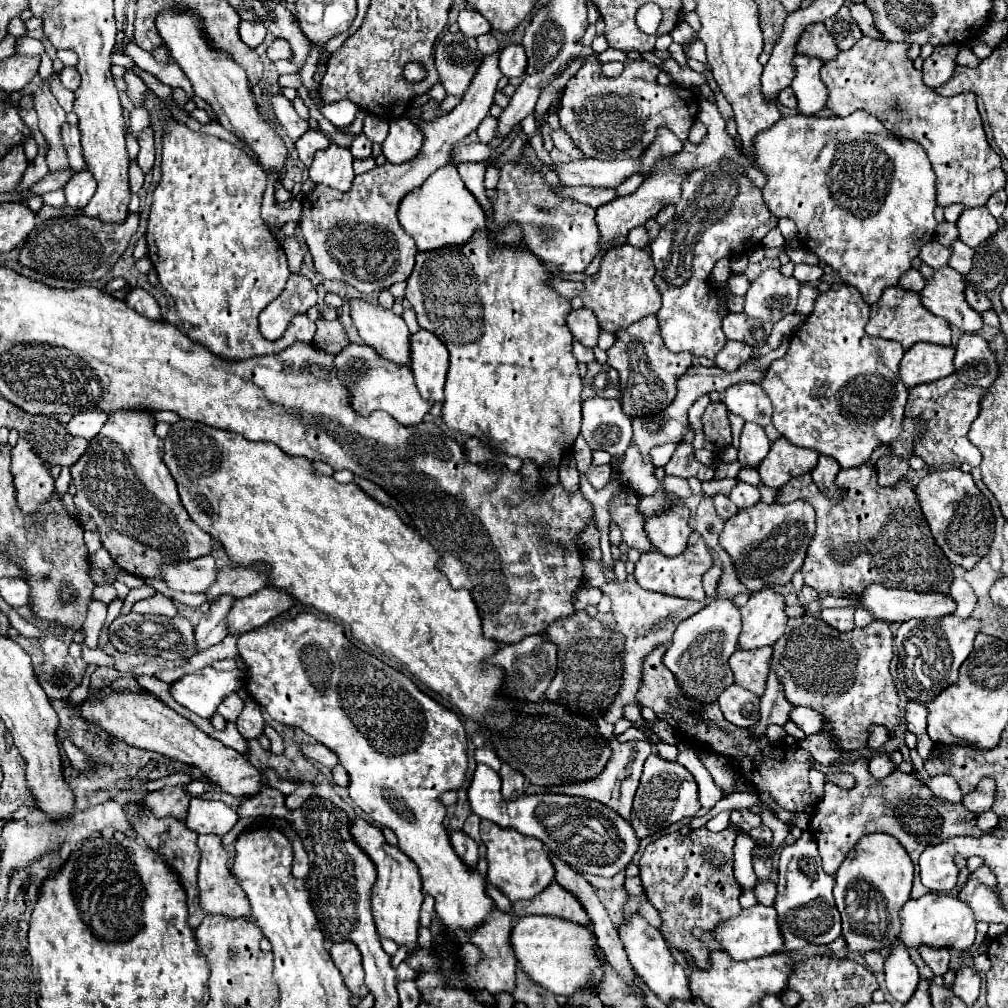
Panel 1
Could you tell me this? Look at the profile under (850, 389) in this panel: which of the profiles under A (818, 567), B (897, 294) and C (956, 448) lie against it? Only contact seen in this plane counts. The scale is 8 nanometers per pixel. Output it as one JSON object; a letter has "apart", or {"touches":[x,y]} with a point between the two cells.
{"A":{"touches":[855,466]},"B":{"touches":[879,336]},"C":{"touches":[905,402]}}

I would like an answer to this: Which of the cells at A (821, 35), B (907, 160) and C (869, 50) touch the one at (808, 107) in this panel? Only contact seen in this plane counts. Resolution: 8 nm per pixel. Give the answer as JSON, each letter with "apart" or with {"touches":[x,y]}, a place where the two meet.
{"A":{"touches":[812,56]},"B":{"touches":[805,114]},"C":{"touches":[824,85]}}

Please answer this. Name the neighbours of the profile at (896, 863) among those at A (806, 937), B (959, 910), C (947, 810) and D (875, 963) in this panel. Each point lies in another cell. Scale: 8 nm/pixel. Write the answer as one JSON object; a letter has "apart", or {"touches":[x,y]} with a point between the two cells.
{"A":{"touches":[836,905]},"B":{"touches":[900,919]},"C":{"touches":[886,834]},"D":{"touches":[876,949]}}

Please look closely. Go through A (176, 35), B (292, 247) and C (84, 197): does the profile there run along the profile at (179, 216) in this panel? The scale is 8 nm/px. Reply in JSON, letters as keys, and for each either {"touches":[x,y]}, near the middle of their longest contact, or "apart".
{"A":{"touches":[262,166]},"B":{"touches":[285,257]},"C":"apart"}

